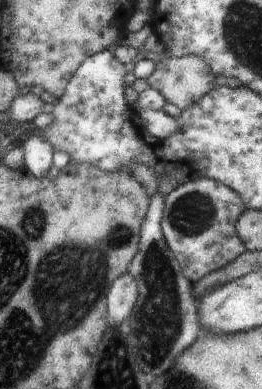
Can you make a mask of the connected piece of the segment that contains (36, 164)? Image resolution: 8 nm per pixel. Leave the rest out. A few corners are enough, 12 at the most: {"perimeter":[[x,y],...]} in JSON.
{"perimeter":[[34,135],[20,144],[25,168],[41,179],[52,166],[54,148]]}

